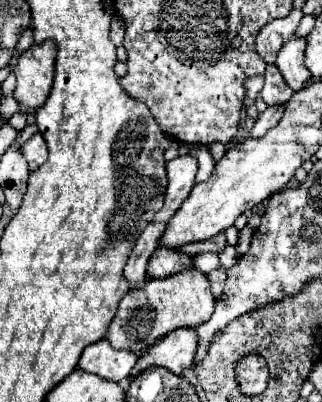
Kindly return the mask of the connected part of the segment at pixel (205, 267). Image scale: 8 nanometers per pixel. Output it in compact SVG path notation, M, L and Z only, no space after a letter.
M213 252L199 254L193 258L194 266L205 274L217 269L220 265L219 255Z

